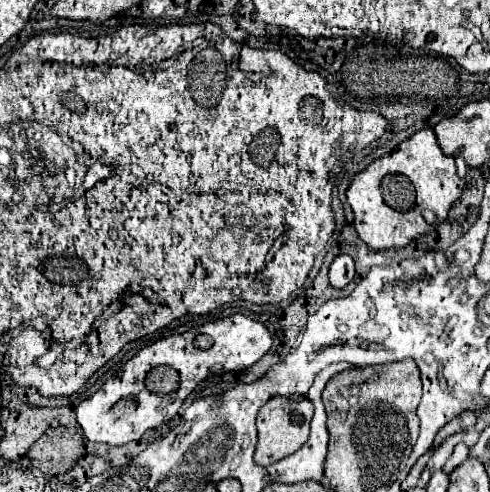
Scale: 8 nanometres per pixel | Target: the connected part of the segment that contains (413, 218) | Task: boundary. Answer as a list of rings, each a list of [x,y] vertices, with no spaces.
[[[422,129],[418,133],[414,133],[410,139],[402,141],[398,145],[396,151],[376,159],[374,163],[370,163],[362,173],[358,173],[348,191],[348,203],[354,211],[354,225],[358,231],[358,237],[374,251],[382,251],[382,249],[390,249],[390,247],[406,247],[408,243],[412,243],[416,237],[424,235],[430,231],[430,225],[424,217],[426,211],[432,211],[440,221],[444,221],[452,209],[452,205],[460,199],[462,191],[466,189],[466,181],[462,181],[456,175],[456,165],[454,165],[454,157],[448,157],[442,153],[434,131]]]

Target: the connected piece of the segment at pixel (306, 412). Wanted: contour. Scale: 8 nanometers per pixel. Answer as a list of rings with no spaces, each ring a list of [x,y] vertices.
[[[272,397],[260,411],[258,411],[258,419],[256,419],[256,427],[258,427],[258,443],[256,443],[256,453],[254,453],[254,461],[262,467],[272,465],[288,455],[292,455],[294,451],[298,451],[310,435],[310,423],[312,423],[312,415],[314,415],[314,405],[308,397]]]

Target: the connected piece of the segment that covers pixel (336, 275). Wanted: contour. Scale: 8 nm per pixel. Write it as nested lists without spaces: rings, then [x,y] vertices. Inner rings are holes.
[[[338,255],[330,265],[330,285],[344,289],[354,279],[354,261],[350,255]]]

